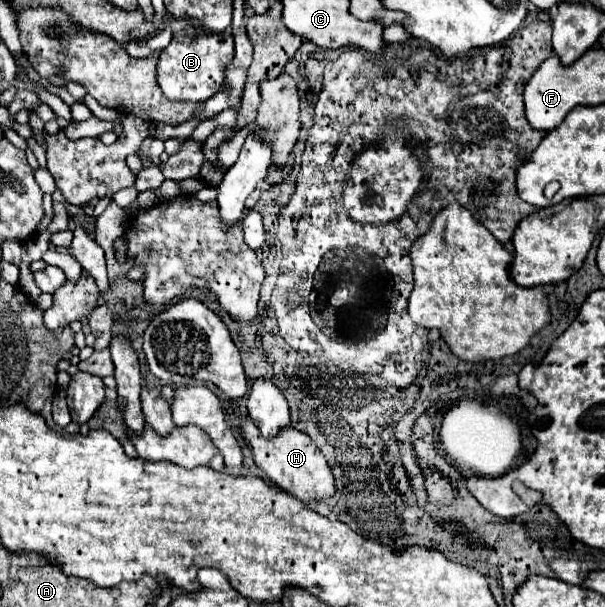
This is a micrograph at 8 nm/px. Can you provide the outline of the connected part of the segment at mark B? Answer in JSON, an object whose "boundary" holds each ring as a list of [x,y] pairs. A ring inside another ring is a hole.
{"boundary":[[[183,25],[179,31],[173,33],[171,43],[159,55],[157,83],[159,83],[161,91],[167,95],[167,99],[171,99],[171,101],[203,103],[209,97],[213,97],[225,85],[225,65],[233,59],[233,55],[235,55],[233,35],[229,35],[229,33],[209,33],[209,35],[205,35],[205,31],[197,31],[197,27],[193,27],[193,25]]]}

